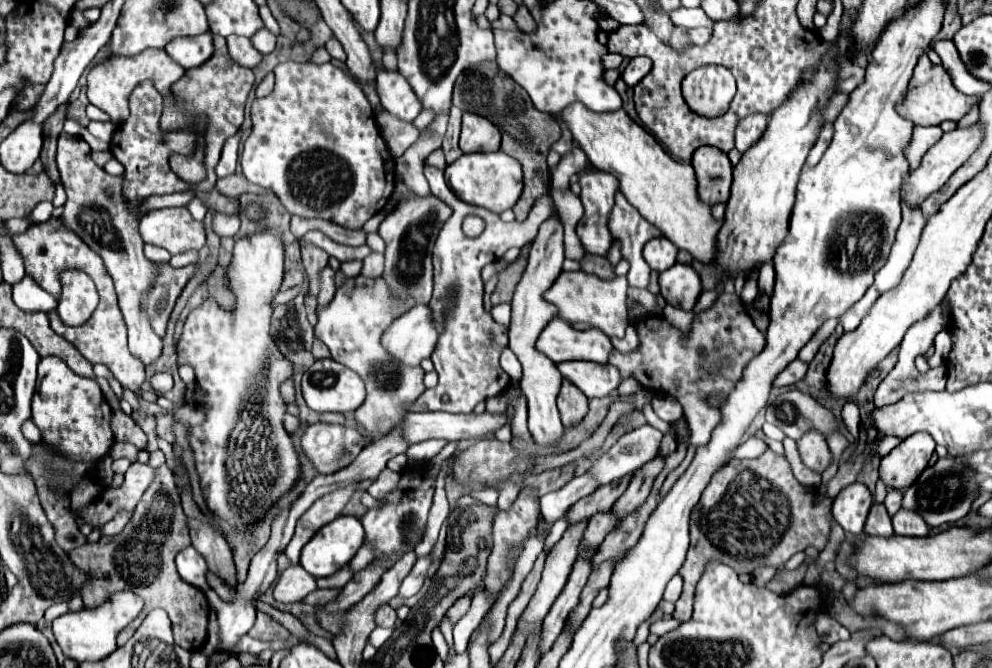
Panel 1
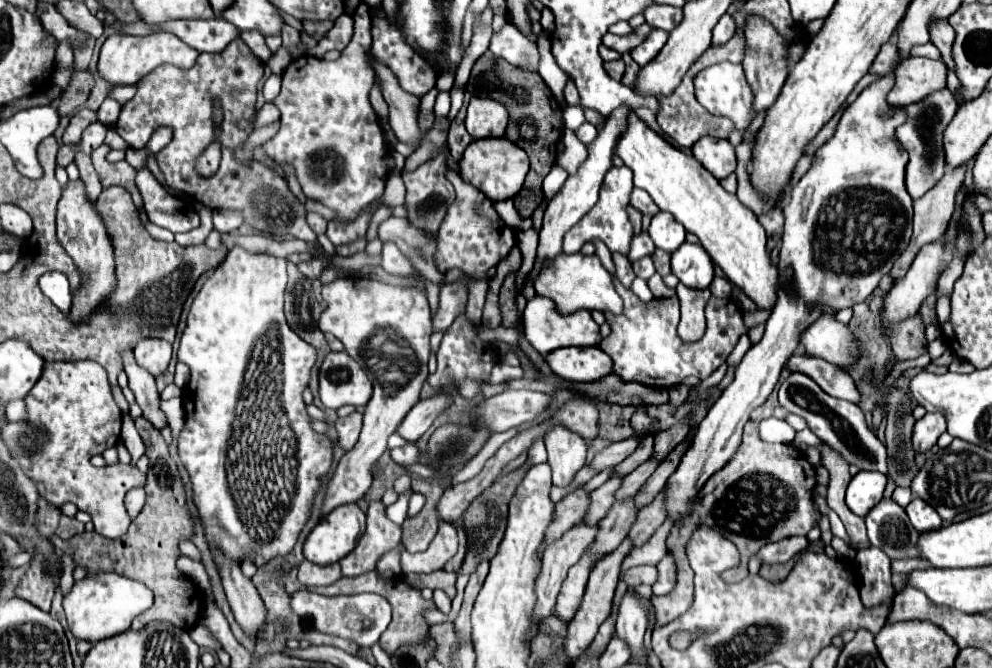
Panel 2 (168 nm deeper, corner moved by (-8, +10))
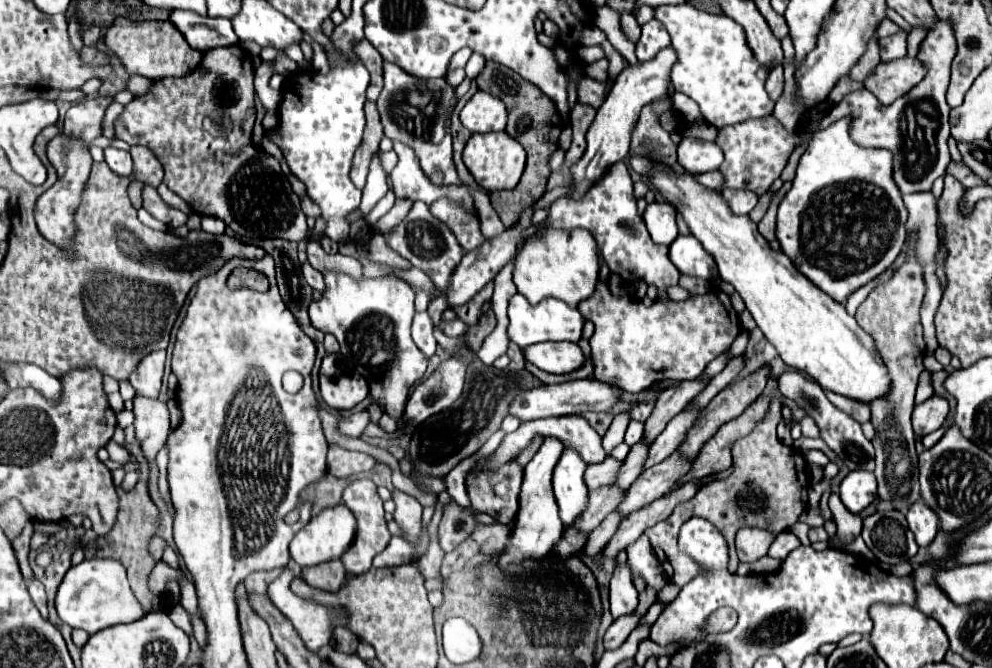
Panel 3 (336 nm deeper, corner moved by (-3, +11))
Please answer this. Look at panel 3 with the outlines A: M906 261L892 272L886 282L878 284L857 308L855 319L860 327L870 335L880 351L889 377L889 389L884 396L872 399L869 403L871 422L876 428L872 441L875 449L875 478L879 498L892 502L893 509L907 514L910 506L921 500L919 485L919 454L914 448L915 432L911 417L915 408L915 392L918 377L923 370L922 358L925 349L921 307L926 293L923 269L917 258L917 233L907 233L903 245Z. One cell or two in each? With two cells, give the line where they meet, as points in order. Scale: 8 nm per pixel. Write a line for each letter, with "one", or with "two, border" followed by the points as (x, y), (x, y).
A: one

